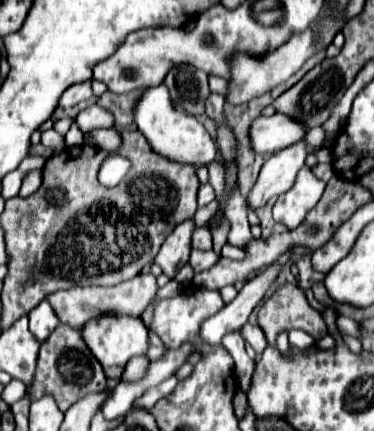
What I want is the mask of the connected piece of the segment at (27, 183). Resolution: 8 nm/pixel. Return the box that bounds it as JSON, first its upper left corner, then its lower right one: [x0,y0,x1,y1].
[20,170,42,198]

